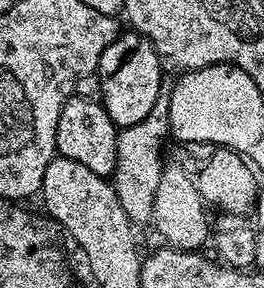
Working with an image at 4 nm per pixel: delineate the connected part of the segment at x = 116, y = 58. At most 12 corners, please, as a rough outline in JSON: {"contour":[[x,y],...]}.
{"contour":[[119,33],[98,61],[100,101],[135,126],[163,97],[149,38]]}

